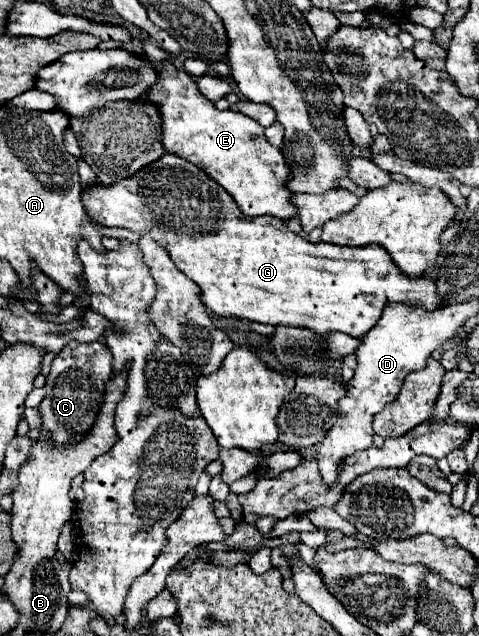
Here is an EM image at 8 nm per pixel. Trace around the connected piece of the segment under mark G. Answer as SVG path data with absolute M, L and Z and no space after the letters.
M164 154L160 160L156 160L154 164L150 164L148 168L140 170L136 176L132 178L124 178L112 186L90 186L84 190L82 194L82 200L84 200L84 206L86 206L86 214L96 220L98 224L102 226L118 226L118 228L128 228L136 234L152 234L152 238L164 246L170 254L170 258L174 260L174 264L190 278L194 280L200 290L202 290L202 302L208 310L212 310L214 314L218 316L234 316L234 318L244 318L244 320L250 320L250 322L260 322L260 324L272 324L272 326L298 326L298 328L308 328L312 330L314 334L318 336L326 336L330 332L344 332L352 338L364 338L368 334L368 330L380 320L382 316L382 310L392 304L392 302L404 302L404 304L412 304L412 306L422 306L422 308L442 308L444 306L444 296L438 294L436 290L436 282L432 276L428 274L422 274L422 276L408 276L404 274L396 264L394 260L390 258L390 254L380 246L380 244L368 244L368 246L360 246L360 248L350 248L350 246L336 246L336 244L326 244L326 242L320 242L320 244L312 244L308 240L304 240L302 236L294 234L288 230L286 222L280 220L280 218L274 218L274 216L256 216L256 218L248 218L244 216L236 202L232 200L232 196L220 186L216 184L210 176L206 176L206 172L202 168L198 168L196 164L176 156L176 154Z

